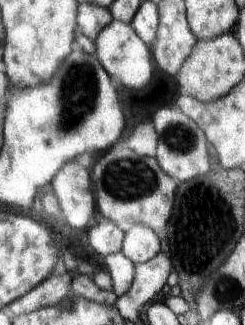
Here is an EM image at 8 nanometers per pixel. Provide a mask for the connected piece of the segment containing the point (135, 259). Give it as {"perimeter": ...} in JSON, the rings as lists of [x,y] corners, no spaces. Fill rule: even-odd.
{"perimeter":[[[133,223],[130,229],[124,232],[122,253],[133,264],[151,261],[160,251],[159,236],[151,227],[141,223]]]}

